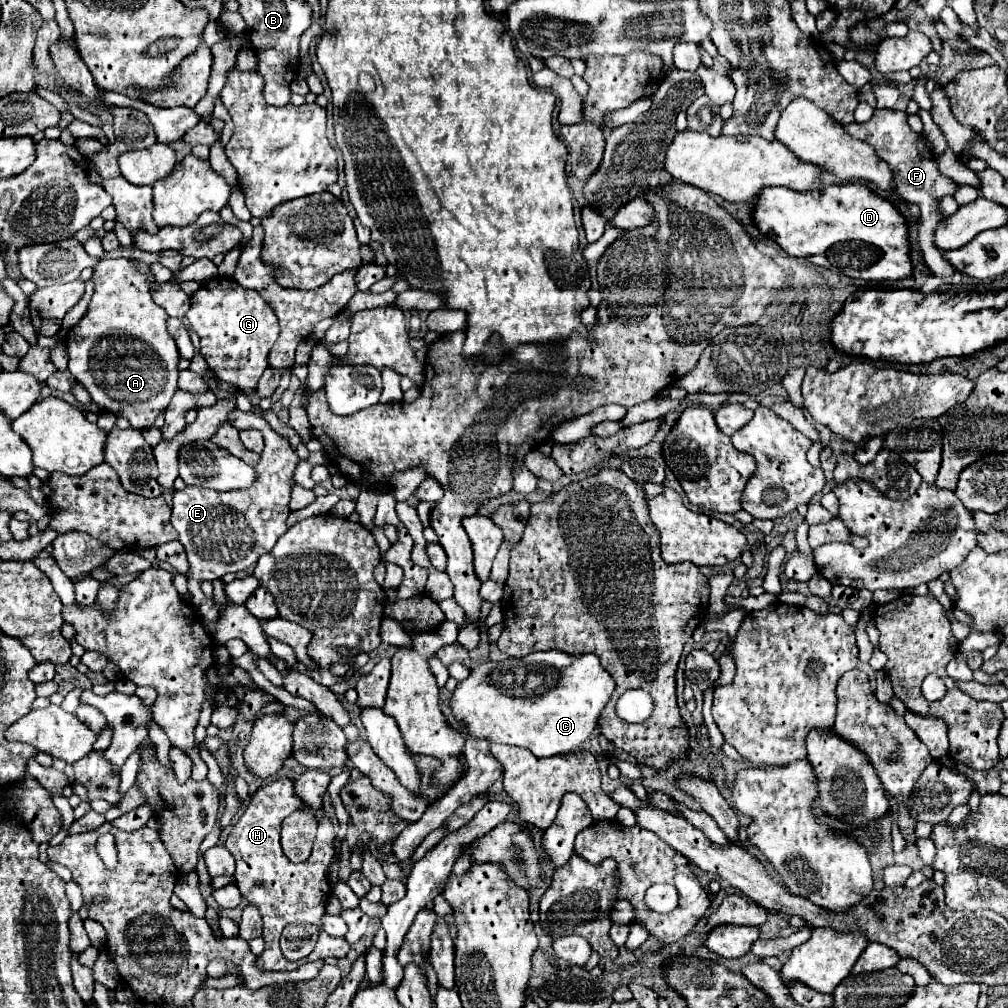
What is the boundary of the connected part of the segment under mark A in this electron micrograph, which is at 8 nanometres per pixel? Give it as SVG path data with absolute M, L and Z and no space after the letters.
M117 257L117 259L99 259L93 271L95 293L89 303L87 313L67 335L67 351L69 351L69 371L81 383L91 399L105 411L115 413L117 417L125 417L131 427L145 429L153 427L153 421L159 413L165 411L169 399L177 391L177 363L179 351L173 337L167 333L167 319L163 307L159 307L151 297L153 273L137 271L133 259Z

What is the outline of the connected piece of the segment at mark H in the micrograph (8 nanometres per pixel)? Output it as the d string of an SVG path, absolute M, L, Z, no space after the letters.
M283 777L273 783L261 785L259 791L253 795L245 813L231 827L231 833L225 841L227 851L235 857L235 863L237 863L237 871L233 875L235 885L239 887L241 895L249 903L257 903L263 923L265 923L265 929L263 929L265 951L257 957L257 967L263 971L291 971L291 969L297 969L297 967L301 967L309 961L317 961L317 959L329 959L329 957L341 959L351 949L349 943L345 943L345 939L335 939L335 937L329 937L323 933L319 937L313 953L307 955L305 959L291 963L281 953L279 937L281 937L281 931L285 925L289 925L293 921L307 921L307 923L321 921L327 899L331 895L331 885L329 885L325 871L327 871L331 859L335 857L335 851L333 851L335 829L323 809L313 811L313 815L319 821L319 831L317 831L317 839L315 839L311 857L307 861L295 865L283 855L281 843L279 843L279 829L281 829L281 821L293 811L309 811L309 807L305 807L305 803L301 803L301 799L297 799L297 795L293 795L291 779Z

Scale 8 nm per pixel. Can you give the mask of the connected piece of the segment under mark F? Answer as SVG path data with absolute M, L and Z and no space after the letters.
M875 109L875 115L867 123L851 123L849 127L845 127L845 131L849 131L849 135L869 143L875 149L875 153L891 165L893 175L895 175L897 193L905 201L915 203L921 209L921 219L923 221L919 223L919 231L923 231L923 229L935 231L935 227L939 223L939 217L941 217L941 211L939 211L941 199L945 195L953 195L959 185L955 181L951 181L949 177L939 173L935 155L927 147L925 139L919 133L913 133L911 127L907 125L907 113Z

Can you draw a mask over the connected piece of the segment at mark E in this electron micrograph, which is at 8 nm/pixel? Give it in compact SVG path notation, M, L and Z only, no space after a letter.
M233 409L227 417L239 431L255 428L263 433L265 447L261 454L261 461L257 463L257 477L255 483L247 489L235 491L213 491L205 487L187 485L181 491L173 491L173 515L171 523L179 533L179 541L185 547L189 557L191 571L189 591L193 595L191 603L195 605L197 613L207 621L217 621L217 605L201 595L199 583L203 579L221 579L225 573L237 573L249 569L257 559L269 553L275 541L287 531L287 517L289 517L289 499L293 487L293 471L299 463L297 453L289 447L289 443L271 429L268 422L257 413L245 413Z

